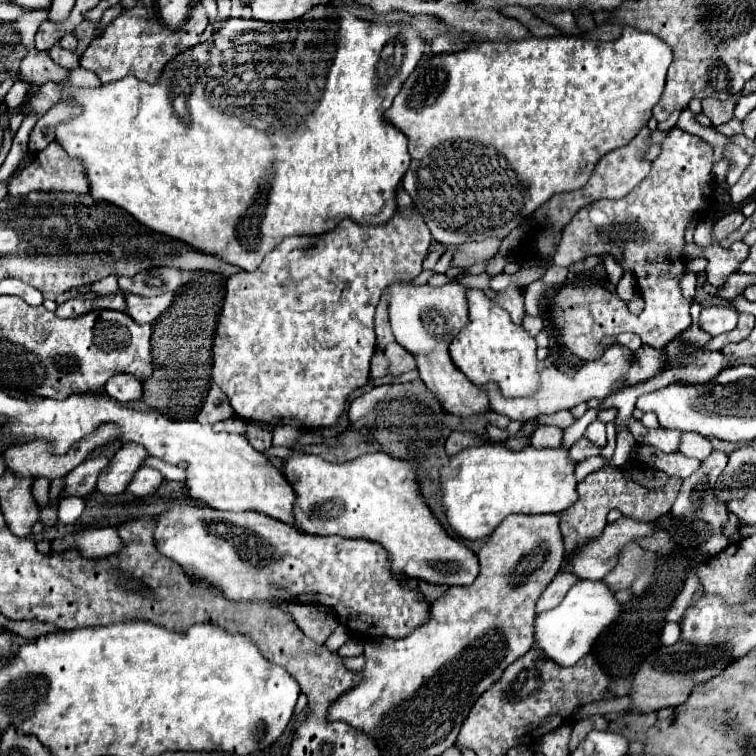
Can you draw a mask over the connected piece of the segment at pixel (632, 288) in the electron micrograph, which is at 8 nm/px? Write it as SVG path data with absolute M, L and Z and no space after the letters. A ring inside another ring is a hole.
M625 273L616 286L616 293L627 304L637 293L634 277Z

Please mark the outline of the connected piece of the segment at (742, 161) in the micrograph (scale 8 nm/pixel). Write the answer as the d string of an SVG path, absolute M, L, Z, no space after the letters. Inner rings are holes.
M729 143L725 149L725 159L731 161L731 168L728 170L726 182L732 186L739 179L739 175L747 169L747 163L751 163L751 155L747 155L739 145Z

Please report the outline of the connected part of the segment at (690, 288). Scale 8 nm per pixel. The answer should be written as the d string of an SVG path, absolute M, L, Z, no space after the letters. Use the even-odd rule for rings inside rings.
M685 273L683 279L681 279L681 293L683 293L683 299L685 299L687 303L693 301L695 289L697 289L697 277L695 277L693 273Z

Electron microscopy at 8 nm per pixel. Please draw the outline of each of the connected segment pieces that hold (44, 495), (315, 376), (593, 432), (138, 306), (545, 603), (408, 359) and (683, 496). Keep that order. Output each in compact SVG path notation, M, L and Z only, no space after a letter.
M45 478L36 479L32 485L32 495L37 504L43 508L49 504L49 487L51 481Z
M407 209L407 211L397 211L393 219L385 225L379 227L365 227L359 223L353 223L351 219L343 219L339 227L335 227L331 233L323 235L313 235L313 237L287 237L279 247L275 247L263 263L253 271L241 271L233 277L227 279L227 293L221 309L221 317L215 329L215 341L213 341L213 369L211 369L211 381L221 387L221 391L229 397L229 403L235 411L235 415L247 423L267 423L267 425L291 425L297 429L319 429L321 427L331 427L341 413L345 411L347 397L363 387L369 379L369 361L375 353L375 331L373 331L373 321L375 321L375 309L377 303L385 291L385 287L391 281L411 281L421 273L421 263L427 257L427 249L431 243L431 233L427 225L423 223L423 217L419 215L417 209Z
M593 421L593 423L587 427L585 437L587 437L593 445L597 445L597 447L605 447L605 443L607 443L607 437L605 437L605 423Z
M123 293L127 301L127 315L135 319L135 323L153 323L173 301L173 293L163 293L157 297L139 297L133 293Z
M567 571L557 573L557 575L553 577L553 581L547 585L547 589L541 593L541 597L537 599L535 613L539 615L539 613L543 613L543 611L549 611L549 609L557 607L557 605L563 601L563 597L567 595L569 587L571 587L573 583L577 583L577 581L579 581L579 577L577 577L575 573L567 573Z
M399 343L387 345L385 355L387 355L389 365L391 365L391 375L401 375L401 373L413 371L417 367L415 357L407 349L403 349Z
M713 451L705 461L701 461L701 467L697 471L693 471L687 479L683 479L681 489L679 489L679 495L677 495L677 501L675 501L673 509L671 509L673 515L683 517L687 521L701 519L701 521L709 523L707 537L701 543L701 551L707 553L707 555L717 555L719 551L723 551L729 545L727 537L721 535L721 527L727 523L727 511L725 511L723 505L715 503L715 481L721 475L721 471L725 469L725 465L727 465L727 455L721 453L721 451Z

